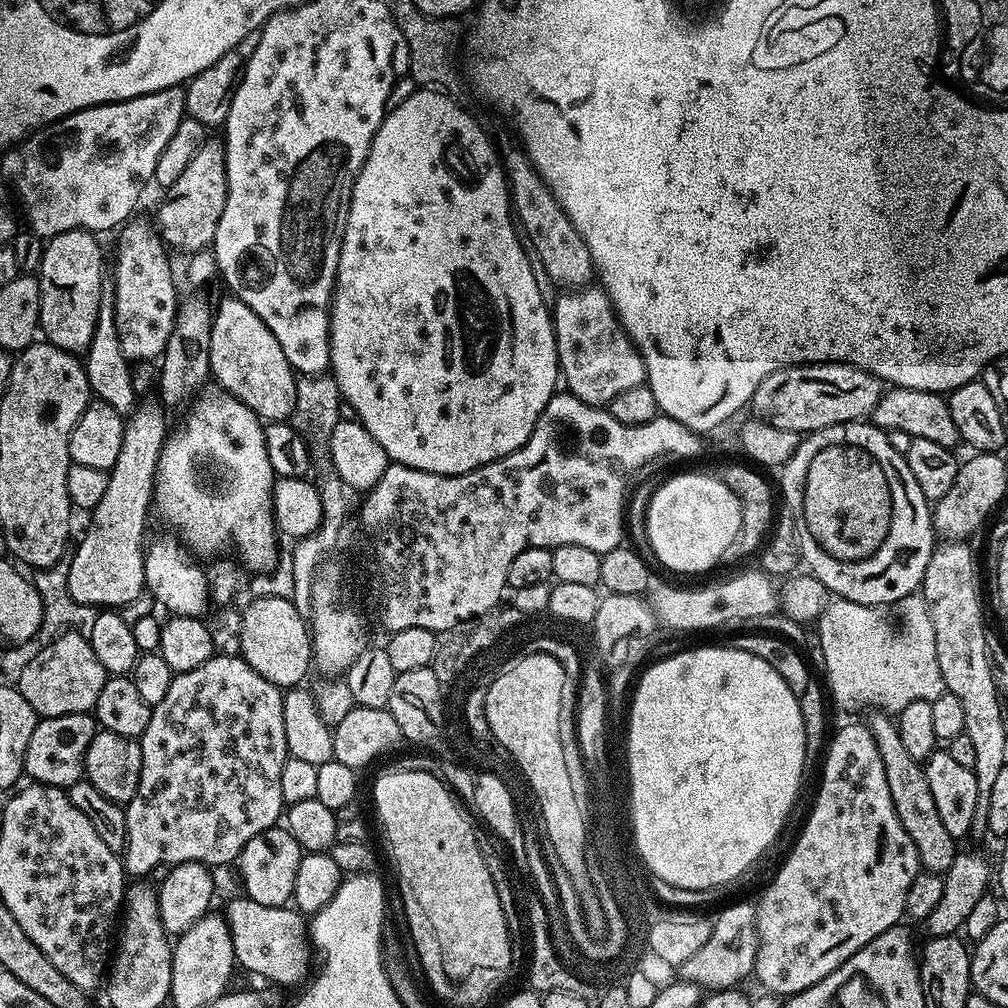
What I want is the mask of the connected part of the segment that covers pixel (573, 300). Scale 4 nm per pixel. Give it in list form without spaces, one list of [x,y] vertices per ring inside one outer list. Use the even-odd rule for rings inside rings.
[[[598,286],[585,292],[573,291],[554,304],[554,331],[558,372],[571,395],[593,406],[606,406],[622,390],[645,383],[644,360],[633,346]]]

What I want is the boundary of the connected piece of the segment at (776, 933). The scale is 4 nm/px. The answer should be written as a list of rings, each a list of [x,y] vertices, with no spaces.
[[[848,724],[836,737],[831,737],[830,743],[826,748],[826,755],[823,757],[822,765],[824,764],[824,777],[820,780],[820,793],[816,796],[816,805],[812,808],[812,813],[808,816],[808,821],[804,824],[804,829],[800,832],[800,837],[796,840],[796,845],[792,848],[792,853],[784,860],[784,865],[776,872],[776,877],[768,884],[768,889],[760,896],[760,901],[755,901],[754,907],[756,909],[756,965],[754,967],[754,980],[757,980],[762,987],[768,992],[773,992],[774,995],[780,996],[779,998],[787,998],[795,996],[798,992],[805,992],[810,986],[814,986],[822,978],[826,978],[832,971],[835,970],[842,962],[846,962],[852,955],[858,951],[862,946],[866,946],[866,942],[870,942],[874,938],[878,938],[878,934],[882,934],[887,928],[897,927],[901,923],[902,915],[904,913],[904,902],[906,898],[906,890],[910,890],[910,882],[914,875],[914,869],[908,865],[908,856],[910,860],[910,853],[912,852],[912,843],[910,842],[906,830],[902,826],[902,822],[898,818],[898,814],[894,810],[894,802],[890,798],[890,786],[886,786],[886,770],[882,766],[882,754],[878,754],[878,746],[876,740],[872,737],[871,727],[860,724]]]

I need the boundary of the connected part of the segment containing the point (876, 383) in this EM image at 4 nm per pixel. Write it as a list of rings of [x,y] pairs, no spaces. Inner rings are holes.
[[[801,364],[771,372],[758,386],[758,390],[754,390],[750,408],[756,411],[753,413],[765,424],[782,430],[807,434],[822,430],[831,424],[847,424],[850,420],[865,417],[871,413],[872,407],[880,400],[881,395],[881,381],[863,372],[861,368],[854,368],[850,364]]]

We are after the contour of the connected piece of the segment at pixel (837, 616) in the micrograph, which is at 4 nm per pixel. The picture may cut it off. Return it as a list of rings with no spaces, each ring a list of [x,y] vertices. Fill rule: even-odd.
[[[913,594],[904,596],[891,605],[890,610],[884,606],[859,604],[858,602],[836,598],[829,603],[828,609],[820,616],[818,627],[820,627],[820,656],[824,659],[824,676],[828,679],[826,688],[830,693],[831,703],[833,700],[842,711],[860,712],[863,708],[876,708],[872,710],[880,714],[898,714],[902,710],[906,710],[906,706],[910,706],[910,702],[922,702],[923,700],[930,702],[945,692],[942,670],[938,666],[938,654],[934,646],[934,626],[930,622],[930,614],[928,613],[928,607],[926,606],[923,595]]]

